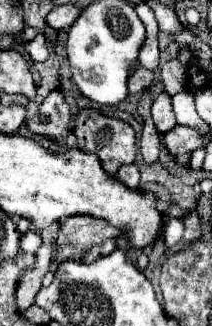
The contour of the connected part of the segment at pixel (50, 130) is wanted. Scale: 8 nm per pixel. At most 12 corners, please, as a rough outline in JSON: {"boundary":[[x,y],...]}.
{"boundary":[[60,89],[48,93],[40,117],[28,121],[36,135],[64,143],[70,125]]}

